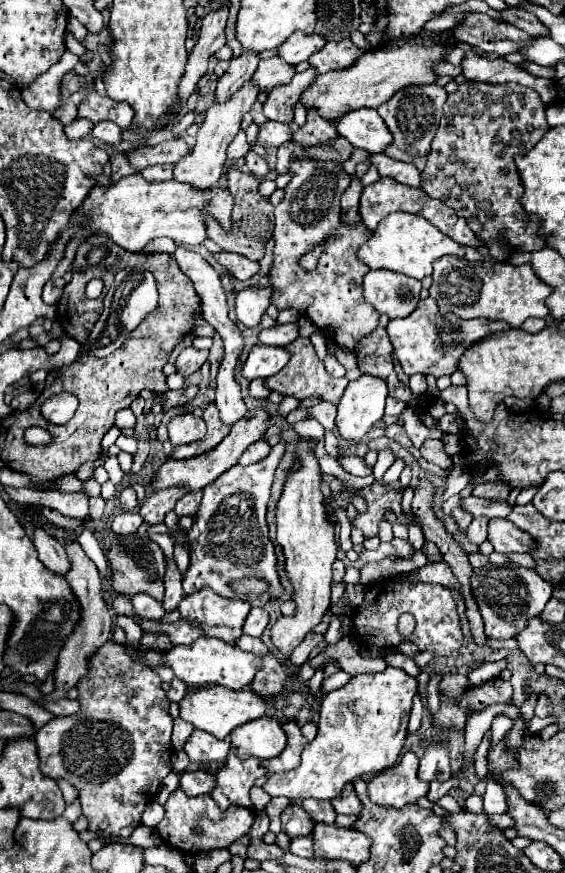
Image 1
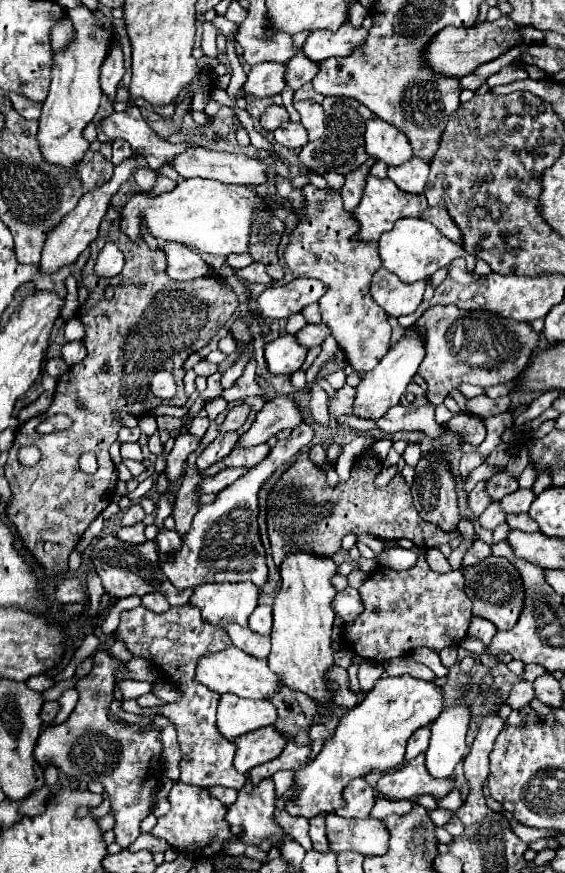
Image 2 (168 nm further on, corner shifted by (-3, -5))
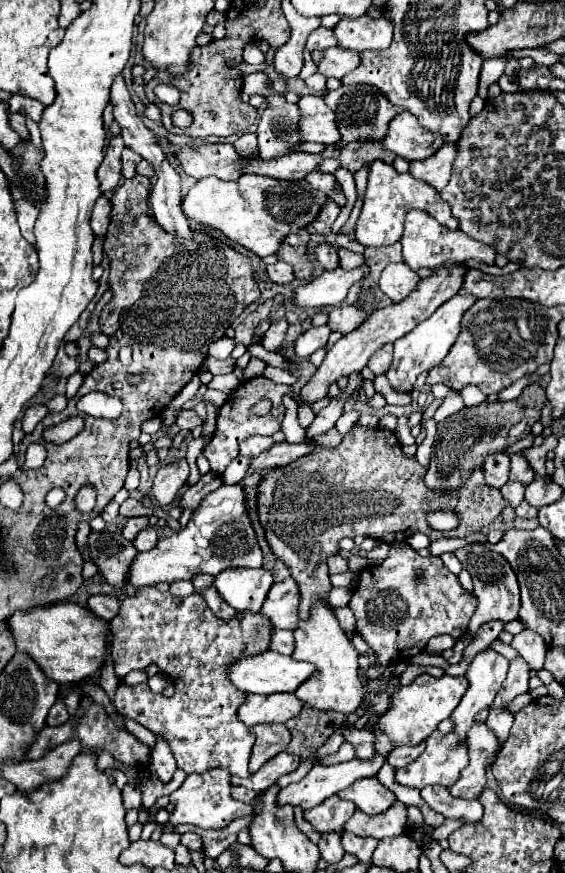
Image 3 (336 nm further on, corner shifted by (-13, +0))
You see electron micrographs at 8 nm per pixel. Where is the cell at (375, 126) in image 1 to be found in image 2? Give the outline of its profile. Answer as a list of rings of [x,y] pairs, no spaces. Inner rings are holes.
[[[372,118],[372,122],[366,126],[366,152],[378,160],[384,160],[388,166],[400,166],[412,158],[412,146],[404,132],[380,118]]]

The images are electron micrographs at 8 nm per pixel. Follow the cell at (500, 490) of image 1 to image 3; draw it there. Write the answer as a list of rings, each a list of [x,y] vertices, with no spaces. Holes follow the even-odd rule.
[[[514,453],[510,457],[510,461],[512,461],[510,463],[510,481],[520,481],[522,485],[528,485],[534,481],[534,471],[520,453]]]

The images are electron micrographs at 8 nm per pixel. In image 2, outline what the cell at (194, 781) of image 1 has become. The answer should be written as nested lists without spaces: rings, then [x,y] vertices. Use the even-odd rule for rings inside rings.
[[[214,786],[214,788],[210,790],[210,794],[212,794],[214,798],[218,798],[218,800],[220,800],[222,804],[226,804],[226,806],[232,806],[232,802],[236,802],[236,796],[238,796],[236,790],[224,788],[224,786]]]

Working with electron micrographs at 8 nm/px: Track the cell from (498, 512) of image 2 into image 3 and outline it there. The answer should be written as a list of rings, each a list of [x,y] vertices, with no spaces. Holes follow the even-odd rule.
[[[508,481],[502,489],[500,489],[502,497],[510,503],[512,509],[516,509],[516,505],[520,505],[520,501],[524,499],[524,485],[520,485],[518,481]]]

